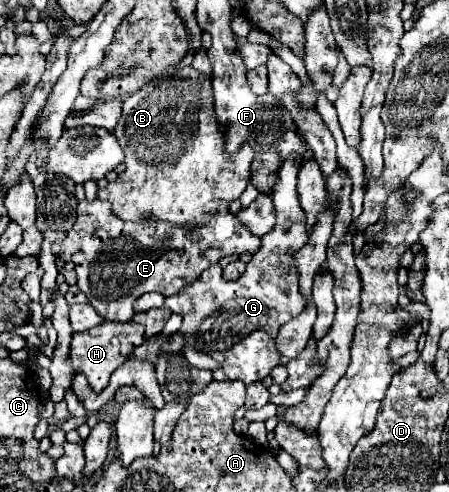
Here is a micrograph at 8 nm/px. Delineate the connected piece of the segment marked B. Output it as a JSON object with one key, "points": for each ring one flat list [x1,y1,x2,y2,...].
{"points":[[183,67,171,75,157,77,123,101,115,137,125,153,125,171,119,173,95,199,109,201,113,213,123,221,169,221,175,225,199,225,203,215,211,213,217,201,237,201,249,183,253,149,243,145,233,157,223,149,223,131,217,127,213,111,211,79,193,67]]}

